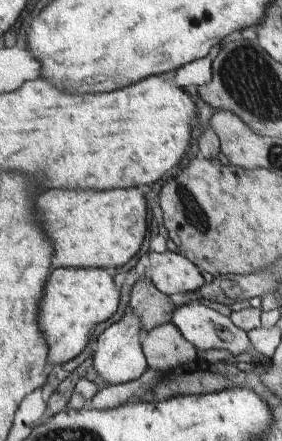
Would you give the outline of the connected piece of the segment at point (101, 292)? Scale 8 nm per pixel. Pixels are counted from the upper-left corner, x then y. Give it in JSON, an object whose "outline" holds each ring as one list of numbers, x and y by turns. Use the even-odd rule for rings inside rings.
{"outline":[[52,269,39,304,39,328,46,340,48,362,60,365,73,360,88,343,89,330,109,320,117,310,120,292,113,283,113,271,106,269]]}

